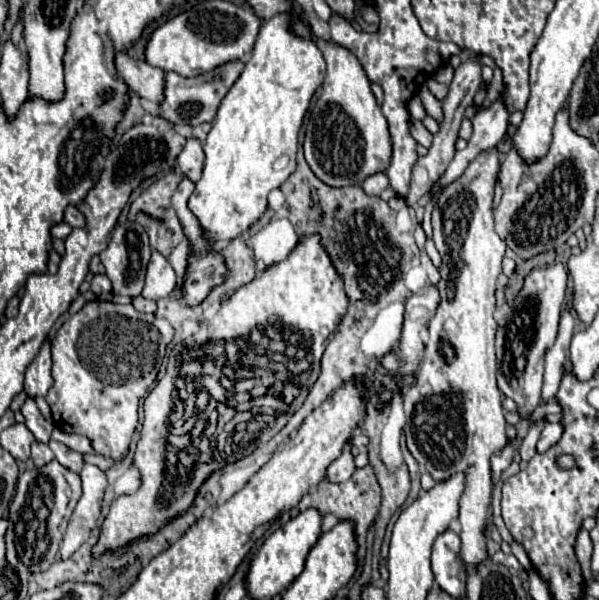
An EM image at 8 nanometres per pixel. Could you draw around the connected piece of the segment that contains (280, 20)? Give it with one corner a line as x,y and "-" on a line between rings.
280,14
262,24
252,56
248,58
236,84
222,100
218,114
212,122
212,130
204,140
204,172
202,178
196,182
196,190
188,200
188,208
192,210
192,214
198,216
202,238
208,242
238,238
254,222
258,222
258,218
268,208
268,194
274,188
280,188
296,168
298,130
316,88
324,80
326,64
322,52
312,40
298,38
288,30
288,20
288,14

